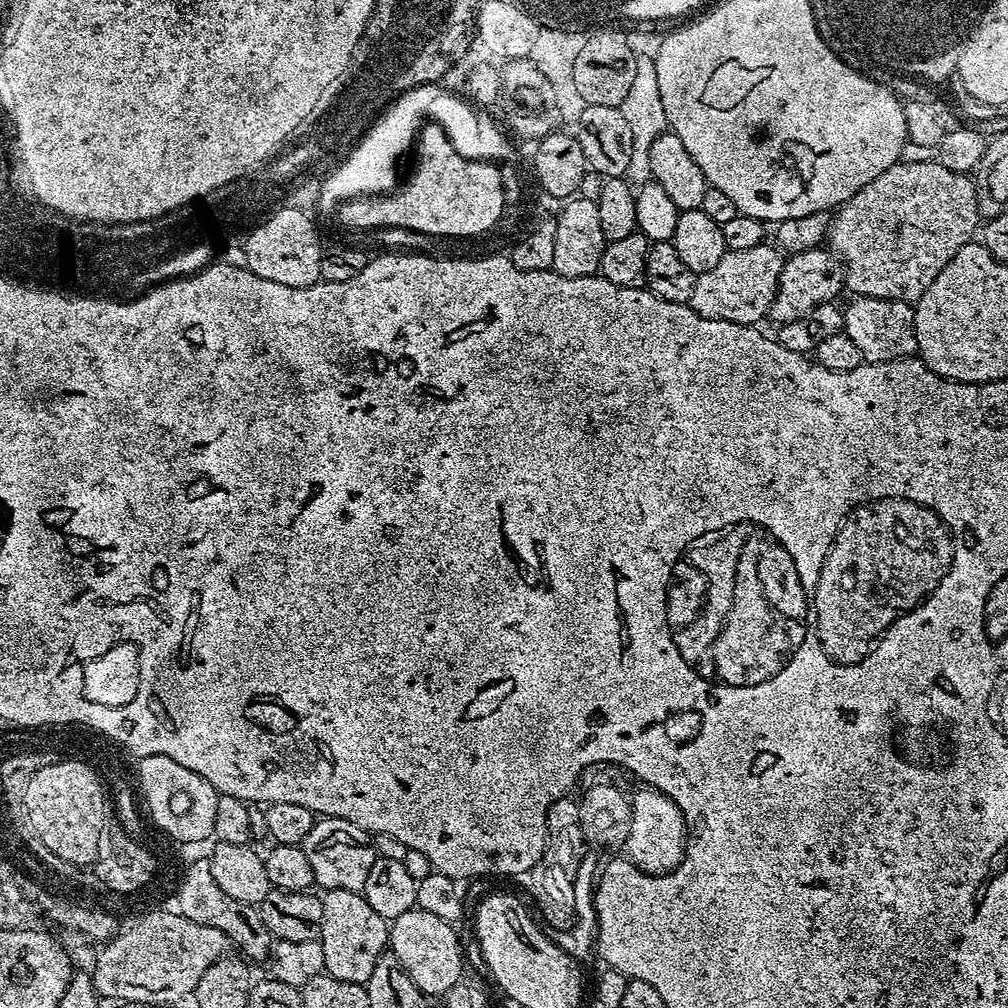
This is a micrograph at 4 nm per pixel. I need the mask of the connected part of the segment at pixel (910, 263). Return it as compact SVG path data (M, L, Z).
M937 159L926 162L897 162L891 164L886 170L882 170L882 174L878 174L878 178L866 182L866 186L862 186L862 190L855 192L845 204L841 204L839 208L832 212L832 221L828 227L826 244L842 265L844 269L844 288L847 291L852 291L851 295L853 297L869 296L870 298L915 302L922 298L922 294L926 294L930 282L934 282L934 278L938 278L938 274L942 274L942 266L946 266L946 262L950 262L950 258L954 258L954 254L958 254L958 250L962 250L962 246L973 243L975 236L972 235L975 232L977 235L981 220L982 217L976 201L976 186L971 175L946 170L946 166L942 166Z

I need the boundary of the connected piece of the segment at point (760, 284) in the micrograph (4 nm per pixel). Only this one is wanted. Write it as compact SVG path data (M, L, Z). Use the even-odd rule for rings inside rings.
M768 242L753 246L751 250L725 251L724 256L710 270L696 273L694 294L690 294L687 305L702 314L702 318L759 325L759 320L768 316L784 261L780 249Z

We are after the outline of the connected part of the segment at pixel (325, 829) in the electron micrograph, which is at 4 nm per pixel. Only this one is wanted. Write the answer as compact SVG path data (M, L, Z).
M326 816L306 834L303 845L310 870L314 870L315 887L320 890L350 890L363 893L370 866L376 861L376 848L372 836L342 818Z

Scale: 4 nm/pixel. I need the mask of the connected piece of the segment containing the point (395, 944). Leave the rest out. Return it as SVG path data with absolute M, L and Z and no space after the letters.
M414 907L399 916L390 924L390 952L402 962L410 974L414 986L422 990L429 998L443 997L455 984L461 983L464 972L464 952L460 949L457 929L442 922L435 914L426 914L426 910Z

